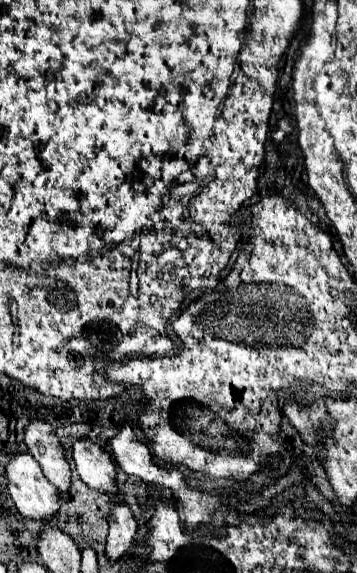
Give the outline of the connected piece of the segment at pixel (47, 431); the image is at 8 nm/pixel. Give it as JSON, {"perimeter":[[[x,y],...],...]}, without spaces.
{"perimeter":[[[33,420],[25,430],[25,444],[33,458],[41,464],[47,480],[61,492],[67,492],[71,488],[71,470],[55,428],[47,422]]]}

